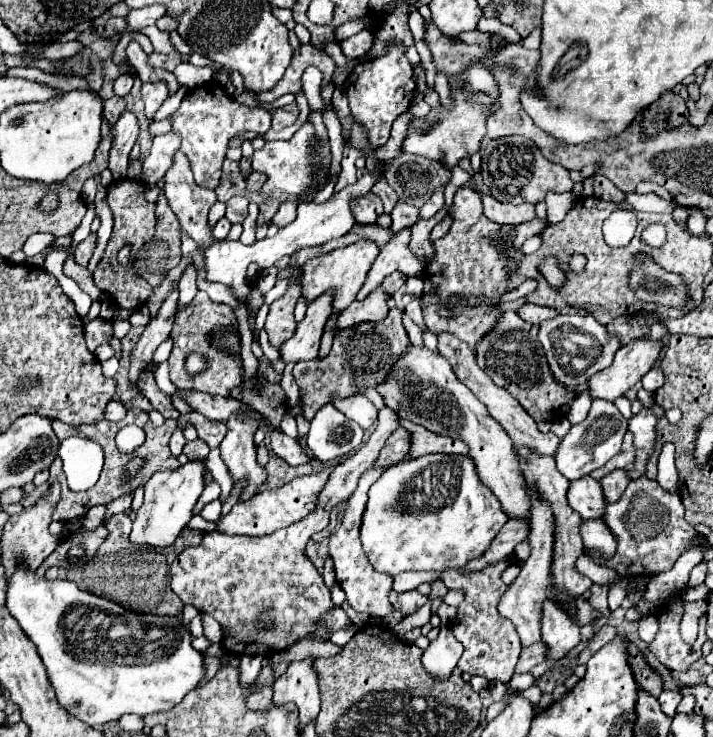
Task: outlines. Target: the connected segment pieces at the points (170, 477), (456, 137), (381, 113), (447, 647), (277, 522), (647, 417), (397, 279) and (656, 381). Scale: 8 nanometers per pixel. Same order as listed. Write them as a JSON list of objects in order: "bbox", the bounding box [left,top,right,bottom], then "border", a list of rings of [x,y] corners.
[{"bbox":[129,461,205,547],"border":[[[187,461],[175,471],[155,473],[145,483],[145,501],[133,521],[133,531],[129,533],[129,541],[151,547],[173,545],[177,535],[187,527],[187,523],[193,517],[193,507],[203,491],[203,473],[205,473],[203,461]]]},{"bbox":[401,61,499,169],"border":[[[481,61],[471,63],[459,75],[459,79],[451,79],[449,81],[449,87],[451,87],[453,107],[447,109],[447,107],[441,105],[437,109],[431,109],[429,115],[423,117],[423,119],[413,117],[411,123],[409,123],[409,129],[407,129],[407,137],[403,141],[403,147],[401,147],[401,151],[405,151],[405,153],[415,153],[415,155],[421,155],[425,159],[437,161],[445,169],[453,169],[453,167],[459,165],[461,159],[471,157],[473,153],[477,153],[481,149],[481,141],[487,135],[487,127],[485,127],[487,115],[485,115],[483,107],[479,103],[475,103],[473,95],[475,93],[483,93],[483,95],[491,97],[493,99],[491,113],[499,105],[499,87],[497,87],[497,81],[493,79],[491,69],[485,63],[481,63]]]},{"bbox":[345,47,415,149],"border":[[[393,47],[385,55],[375,57],[371,61],[363,61],[355,65],[351,75],[345,81],[345,95],[349,99],[351,115],[359,125],[363,125],[365,135],[373,149],[383,147],[389,139],[389,131],[393,121],[405,113],[411,105],[413,91],[415,91],[415,79],[413,79],[413,67],[405,55],[405,47]]]},{"bbox":[423,627,463,679],"border":[[[441,627],[437,639],[431,641],[429,647],[423,651],[423,667],[431,675],[439,679],[447,679],[455,669],[461,653],[463,653],[463,645],[455,639],[451,629]]]},{"bbox":[215,469,331,537],"border":[[[323,469],[315,475],[307,475],[307,477],[299,477],[279,489],[269,489],[263,493],[257,493],[255,497],[251,497],[251,501],[241,501],[239,505],[235,505],[227,515],[223,515],[217,525],[215,531],[225,533],[225,535],[255,535],[255,537],[263,537],[269,533],[275,533],[281,527],[293,525],[297,521],[301,521],[303,517],[307,517],[307,513],[311,513],[311,509],[315,509],[315,501],[319,491],[323,489],[327,477],[329,477],[331,469]]]},{"bbox":[625,404,665,479],"border":[[[655,404],[649,409],[641,409],[641,413],[629,421],[629,431],[633,433],[635,445],[633,469],[625,469],[629,479],[639,479],[645,475],[645,465],[655,449],[656,423],[663,414],[665,410]]]},{"bbox":[383,271,407,295],"border":[[[395,271],[395,273],[391,273],[389,277],[385,277],[385,281],[383,281],[383,291],[385,291],[387,295],[393,295],[401,285],[405,285],[405,281],[407,281],[407,277],[401,275],[399,271]]]},{"bbox":[643,367,665,393],"border":[[[653,367],[645,377],[643,377],[643,389],[647,389],[649,393],[655,393],[663,383],[665,383],[665,375],[659,367]]]}]

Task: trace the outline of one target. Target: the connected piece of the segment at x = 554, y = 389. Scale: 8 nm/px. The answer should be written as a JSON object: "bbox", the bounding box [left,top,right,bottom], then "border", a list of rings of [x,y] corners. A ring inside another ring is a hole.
{"bbox":[475,311,575,421],"border":[[[505,311],[501,319],[477,341],[475,355],[477,365],[493,379],[493,383],[507,389],[535,421],[557,421],[565,417],[575,393],[551,381],[547,359],[543,357],[543,347],[537,339],[537,325],[525,323],[515,311]]]}

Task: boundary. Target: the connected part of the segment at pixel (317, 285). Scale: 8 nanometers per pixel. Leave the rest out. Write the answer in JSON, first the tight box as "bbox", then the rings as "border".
{"bbox":[301,241,379,313],"border":[[[357,241],[357,243],[349,245],[349,247],[335,249],[335,251],[327,253],[327,255],[317,257],[317,259],[309,259],[303,265],[301,297],[309,305],[317,297],[321,297],[323,293],[335,291],[333,293],[333,313],[345,311],[355,301],[355,295],[357,295],[357,291],[361,289],[361,285],[365,281],[367,271],[371,269],[371,261],[375,261],[377,255],[379,255],[379,247],[373,241]]]}

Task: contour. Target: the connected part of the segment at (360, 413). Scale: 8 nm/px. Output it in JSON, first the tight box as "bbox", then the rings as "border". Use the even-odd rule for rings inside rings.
{"bbox":[329,393,377,429],"border":[[[359,393],[349,395],[349,397],[339,397],[339,395],[335,397],[333,395],[329,399],[329,403],[335,405],[335,409],[339,409],[347,419],[355,421],[363,429],[369,429],[377,421],[377,409],[373,407],[373,403],[367,397],[363,397]]]}

